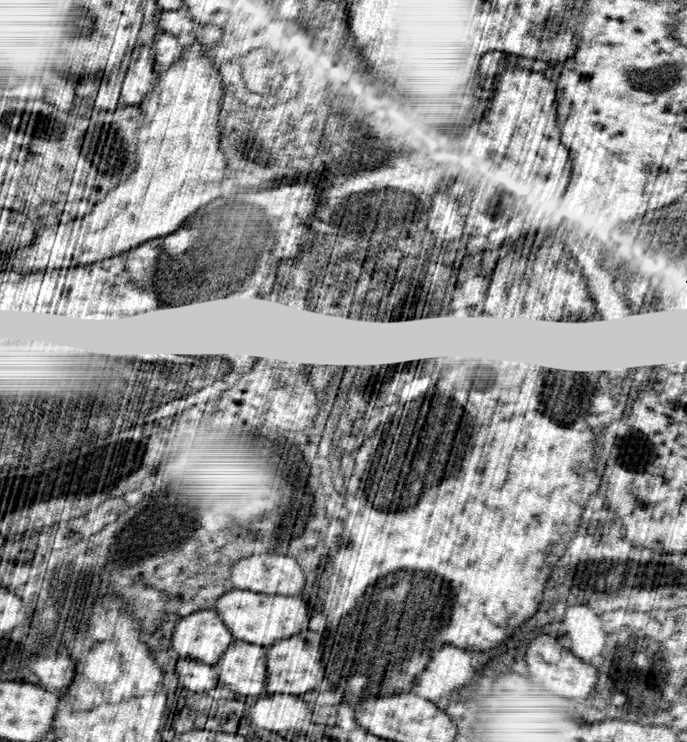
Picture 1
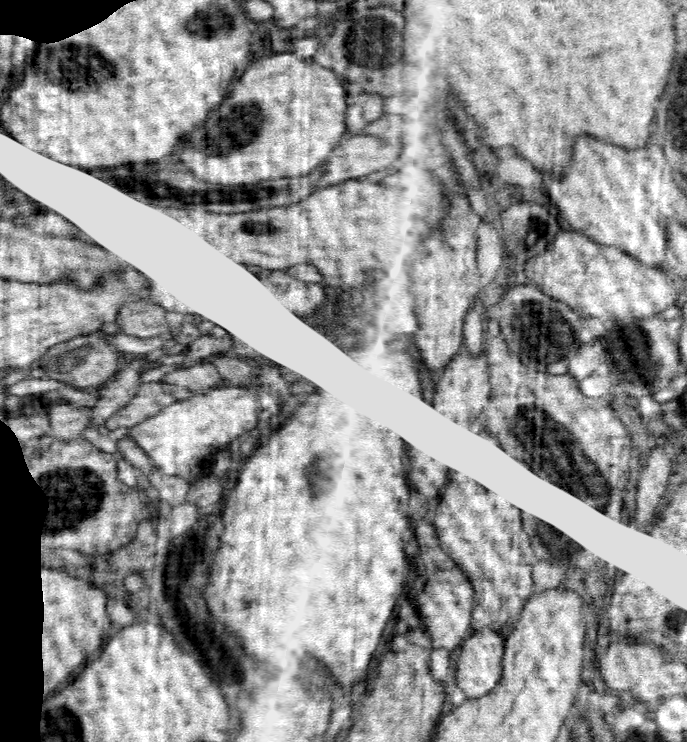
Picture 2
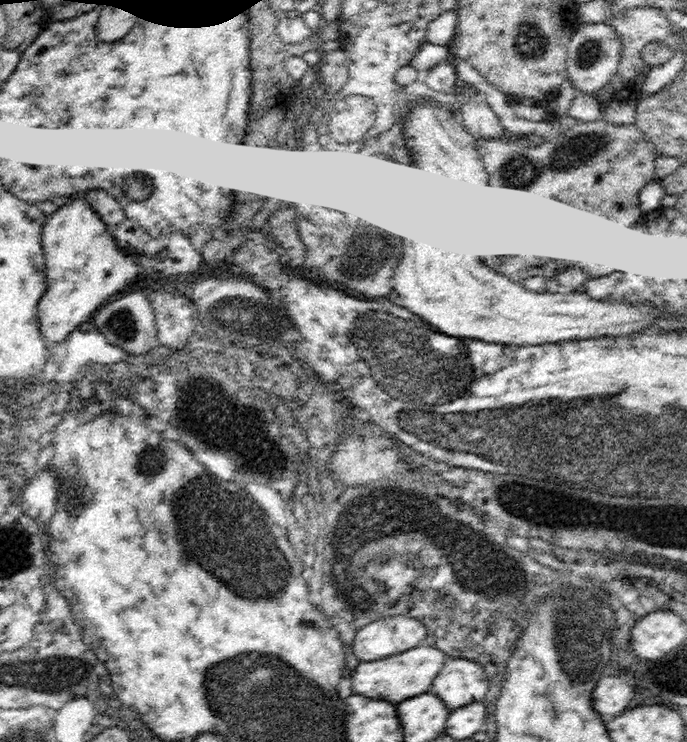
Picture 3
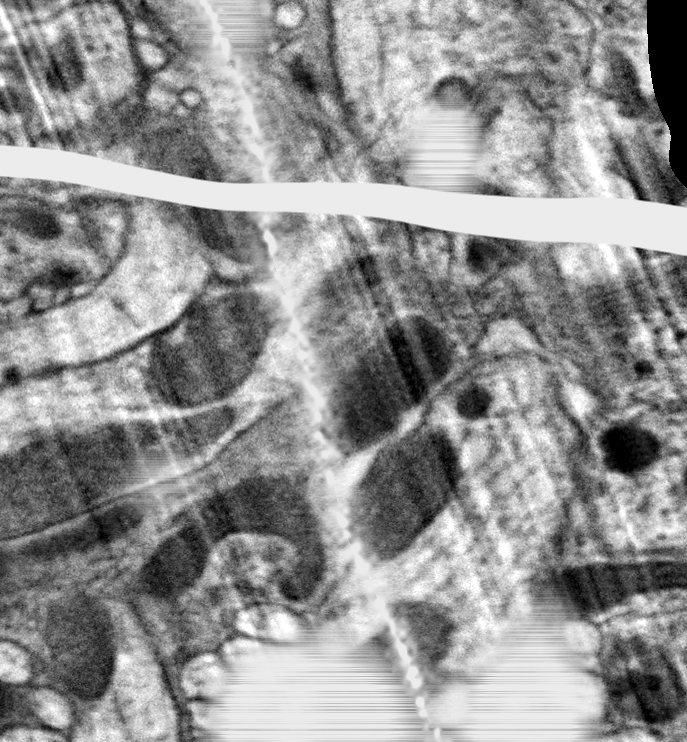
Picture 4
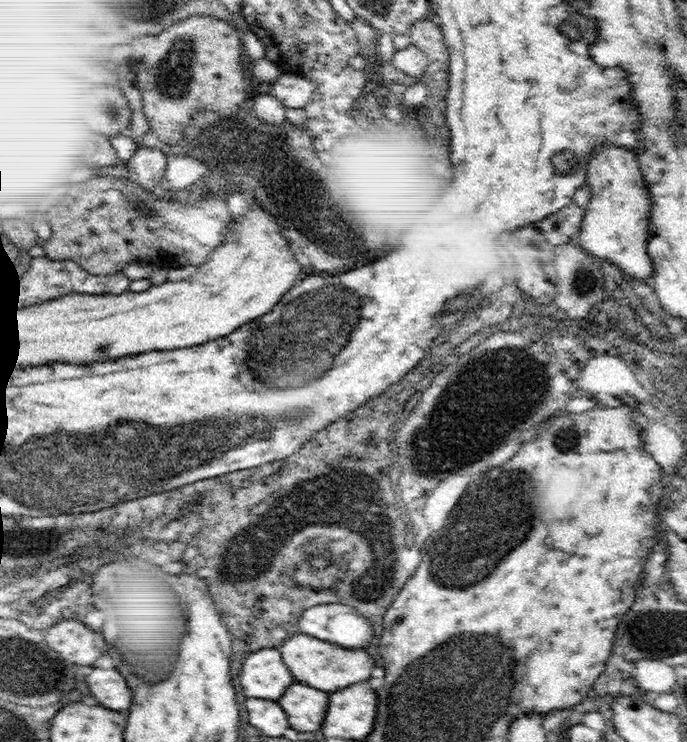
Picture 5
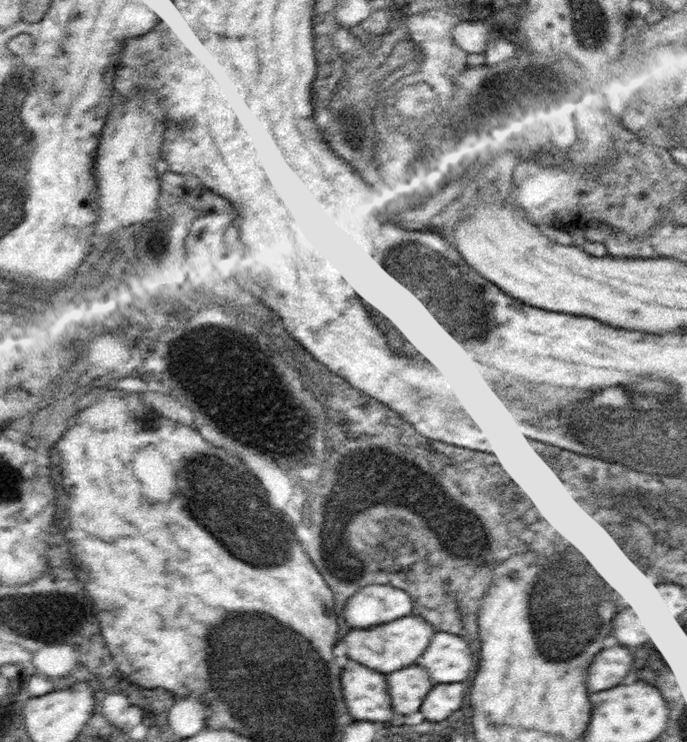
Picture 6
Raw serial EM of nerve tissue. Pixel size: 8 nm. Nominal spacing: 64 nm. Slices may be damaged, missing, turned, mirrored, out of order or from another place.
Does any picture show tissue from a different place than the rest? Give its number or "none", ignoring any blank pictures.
2

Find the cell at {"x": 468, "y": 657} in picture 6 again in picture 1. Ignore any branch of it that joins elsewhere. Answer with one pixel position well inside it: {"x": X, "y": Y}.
{"x": 202, "y": 636}

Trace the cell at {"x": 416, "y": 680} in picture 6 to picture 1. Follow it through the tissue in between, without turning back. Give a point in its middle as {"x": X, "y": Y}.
{"x": 242, "y": 667}

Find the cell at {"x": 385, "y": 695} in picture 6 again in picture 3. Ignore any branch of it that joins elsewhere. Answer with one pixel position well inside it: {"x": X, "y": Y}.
{"x": 371, "y": 725}

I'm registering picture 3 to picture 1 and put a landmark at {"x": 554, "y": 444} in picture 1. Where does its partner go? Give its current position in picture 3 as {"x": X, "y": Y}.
{"x": 86, "y": 539}

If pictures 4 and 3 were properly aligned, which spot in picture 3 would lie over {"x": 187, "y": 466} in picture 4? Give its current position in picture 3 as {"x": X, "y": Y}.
{"x": 449, "y": 458}

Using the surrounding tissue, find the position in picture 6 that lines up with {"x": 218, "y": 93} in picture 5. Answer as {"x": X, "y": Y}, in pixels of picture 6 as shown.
{"x": 549, "y": 43}

